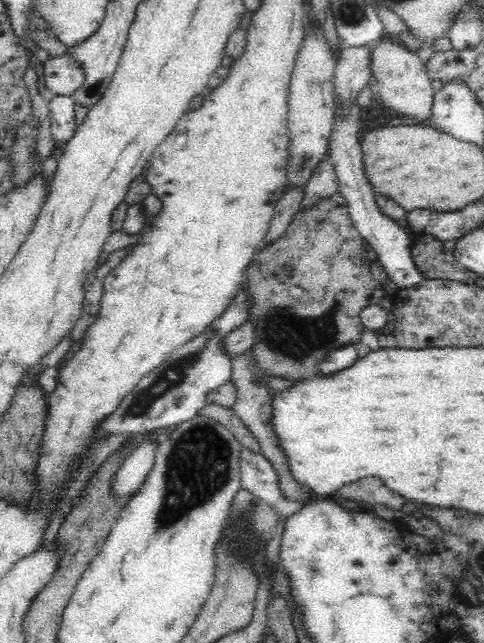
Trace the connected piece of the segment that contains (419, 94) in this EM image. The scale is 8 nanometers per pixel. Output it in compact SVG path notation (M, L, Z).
M385 36L370 49L370 75L374 77L380 86L378 98L383 101L384 106L390 110L399 111L400 117L413 123L427 123L431 118L431 110L434 102L435 91L433 90L432 80L428 75L425 64L419 60L415 52L408 50L399 38Z

